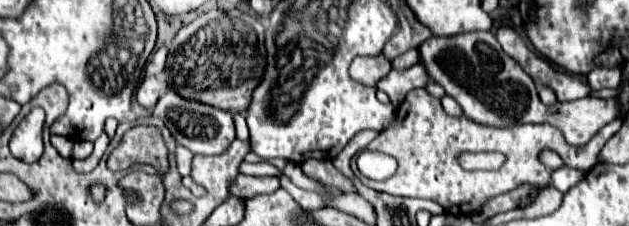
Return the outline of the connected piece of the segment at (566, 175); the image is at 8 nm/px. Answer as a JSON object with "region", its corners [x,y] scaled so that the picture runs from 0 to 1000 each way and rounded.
{"region":[[[892,735],[886,743],[879,770],[876,770],[876,814],[889,841],[889,850],[901,850],[908,823],[914,823],[930,770],[921,761],[921,752],[911,752],[911,743],[901,743],[901,735]]]}

